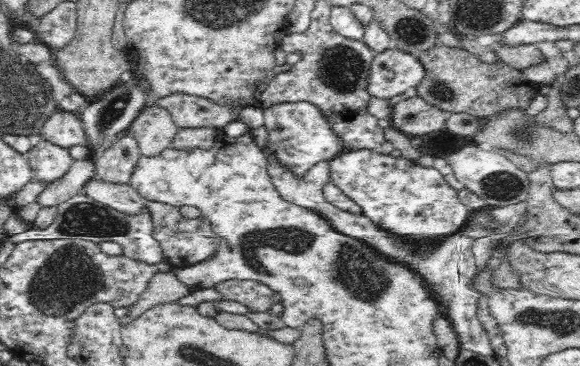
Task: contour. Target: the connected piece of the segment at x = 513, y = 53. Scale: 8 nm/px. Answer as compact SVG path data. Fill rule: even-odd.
M495 42L491 48L496 51L501 62L519 71L546 62L546 57L541 53L537 44L505 46Z

